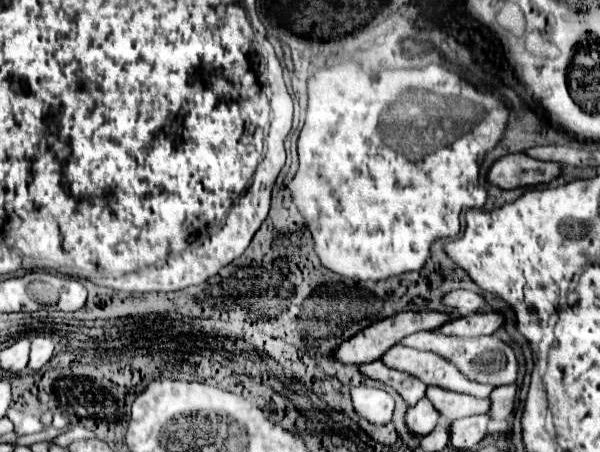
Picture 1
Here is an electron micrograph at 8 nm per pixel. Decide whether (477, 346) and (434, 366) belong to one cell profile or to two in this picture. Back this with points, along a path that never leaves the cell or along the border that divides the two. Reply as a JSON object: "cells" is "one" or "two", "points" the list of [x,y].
{"cells":"two","points":[[401,345],[435,353],[446,361],[451,361],[452,365],[455,365],[456,369],[459,369],[460,373],[463,373],[468,379],[489,385]]}

